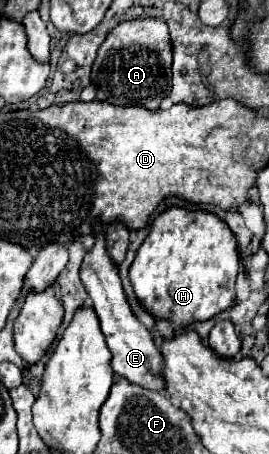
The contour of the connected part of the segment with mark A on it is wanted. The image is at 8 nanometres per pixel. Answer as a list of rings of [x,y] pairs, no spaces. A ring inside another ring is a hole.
[[[130,19],[114,27],[92,65],[92,83],[100,101],[156,111],[172,89],[172,45],[164,19]]]

